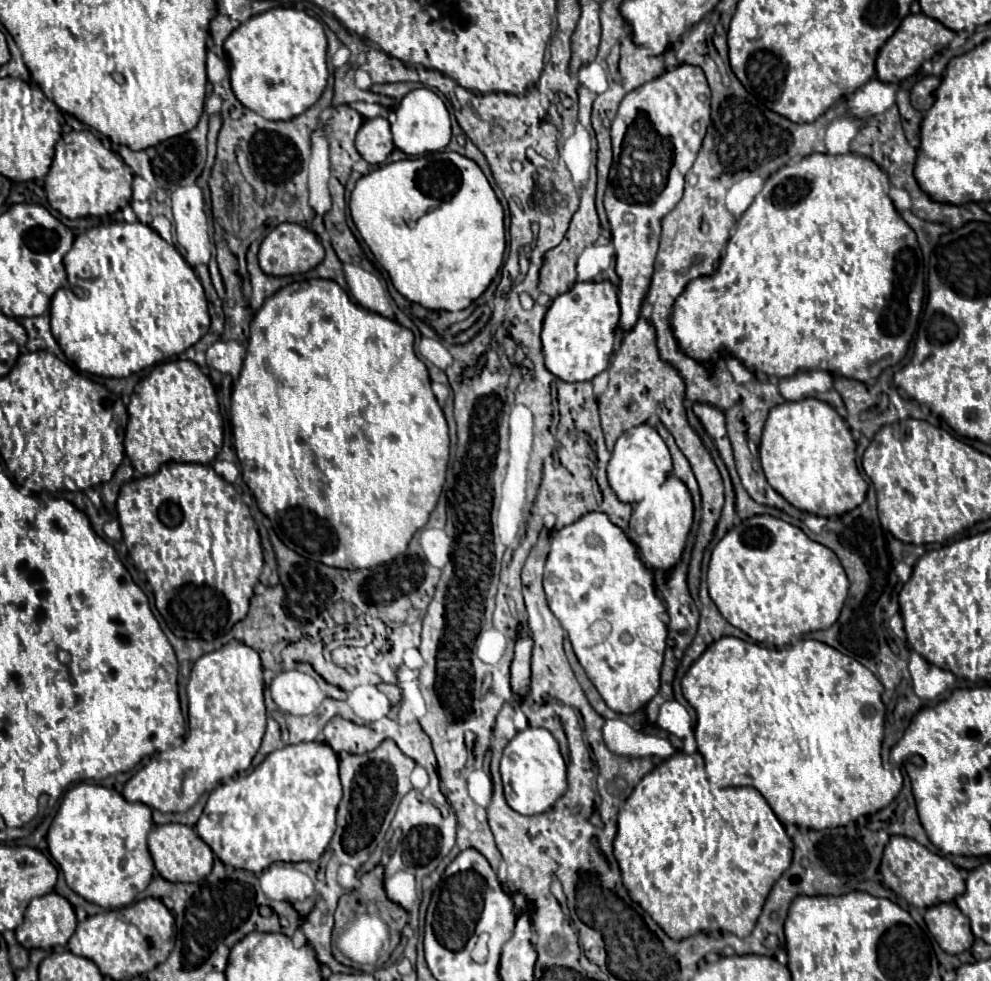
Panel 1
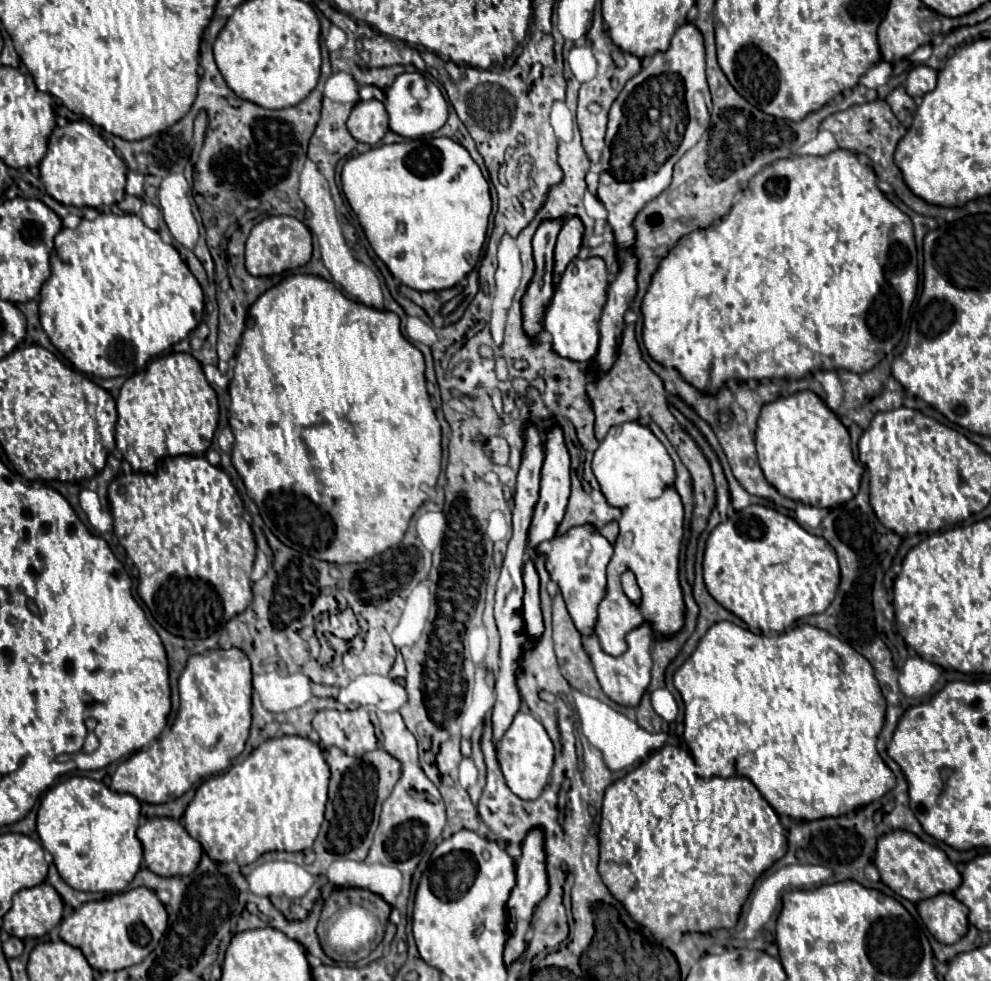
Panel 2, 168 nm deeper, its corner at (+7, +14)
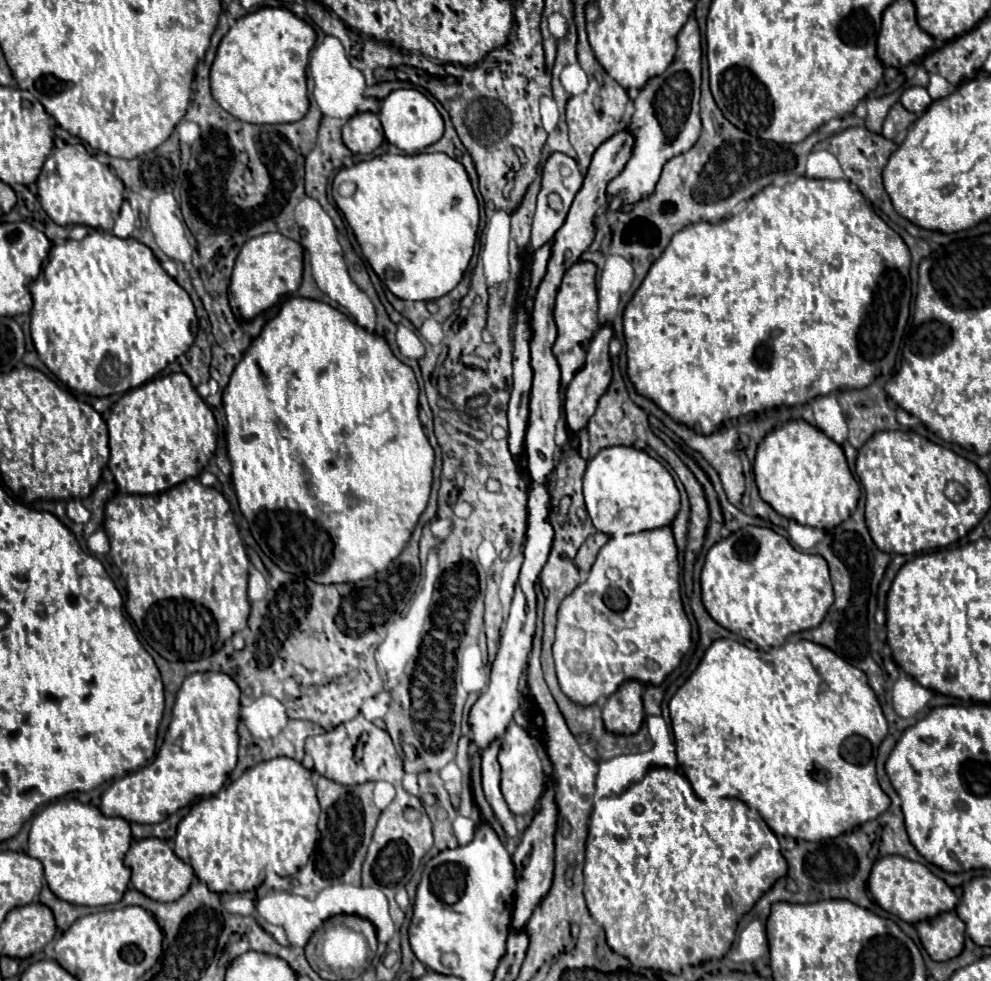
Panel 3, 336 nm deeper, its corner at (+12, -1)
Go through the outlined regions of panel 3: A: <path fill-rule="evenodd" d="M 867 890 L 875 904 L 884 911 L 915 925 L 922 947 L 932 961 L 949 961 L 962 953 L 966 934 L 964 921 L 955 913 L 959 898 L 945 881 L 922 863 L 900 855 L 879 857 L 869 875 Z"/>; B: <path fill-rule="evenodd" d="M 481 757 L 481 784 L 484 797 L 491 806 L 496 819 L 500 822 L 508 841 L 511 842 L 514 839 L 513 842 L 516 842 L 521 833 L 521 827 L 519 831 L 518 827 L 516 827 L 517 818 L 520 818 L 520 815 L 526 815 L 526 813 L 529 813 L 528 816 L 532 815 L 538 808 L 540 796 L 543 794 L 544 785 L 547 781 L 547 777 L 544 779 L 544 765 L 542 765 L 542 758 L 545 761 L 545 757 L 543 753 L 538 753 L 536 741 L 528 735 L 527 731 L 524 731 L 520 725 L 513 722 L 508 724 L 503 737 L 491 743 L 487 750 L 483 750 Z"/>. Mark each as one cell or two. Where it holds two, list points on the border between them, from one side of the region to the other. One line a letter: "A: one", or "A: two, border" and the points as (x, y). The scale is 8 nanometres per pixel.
A: two, border (954, 911), (947, 910), (933, 918), (925, 918), (914, 924)
B: two, border (500, 739), (500, 748), (496, 755), (500, 766), (500, 790), (507, 807), (517, 817)

